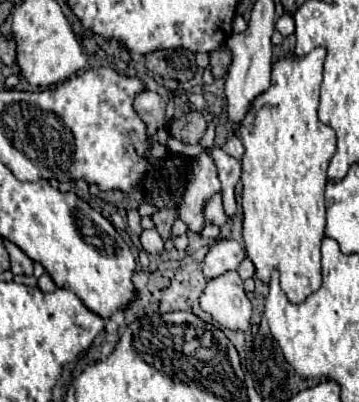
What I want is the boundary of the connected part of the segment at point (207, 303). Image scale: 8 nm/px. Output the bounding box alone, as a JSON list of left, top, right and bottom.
[199,271,253,329]

